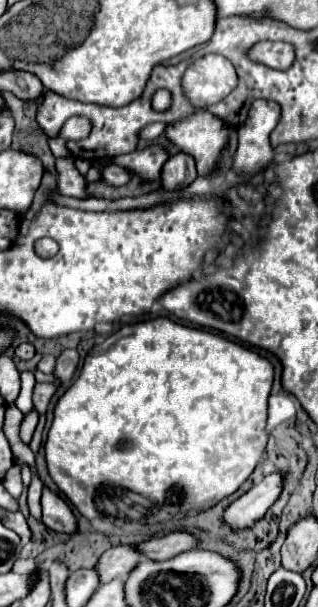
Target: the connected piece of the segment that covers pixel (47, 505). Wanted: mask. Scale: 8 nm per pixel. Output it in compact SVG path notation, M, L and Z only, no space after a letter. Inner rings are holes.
M43 488L41 508L43 508L41 520L51 530L65 532L65 534L73 534L77 530L77 522L75 522L75 516L73 516L71 508L67 506L67 502L63 498L59 498L49 488Z

